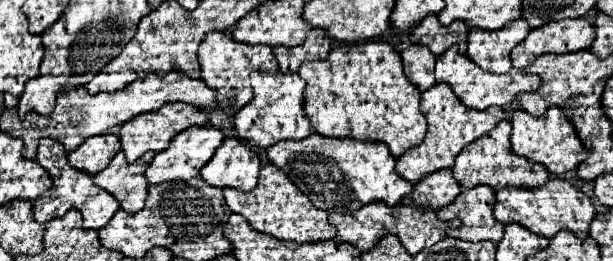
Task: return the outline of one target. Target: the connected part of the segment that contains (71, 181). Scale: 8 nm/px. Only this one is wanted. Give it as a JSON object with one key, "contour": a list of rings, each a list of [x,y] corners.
{"contour":[[[60,167],[58,181],[54,181],[50,191],[42,193],[34,201],[34,219],[40,223],[46,223],[50,219],[62,217],[70,209],[78,209],[82,213],[86,229],[102,229],[114,217],[114,213],[120,209],[120,203],[108,191],[96,187],[92,183],[92,175],[86,175],[84,171],[78,171],[74,167]]]}

